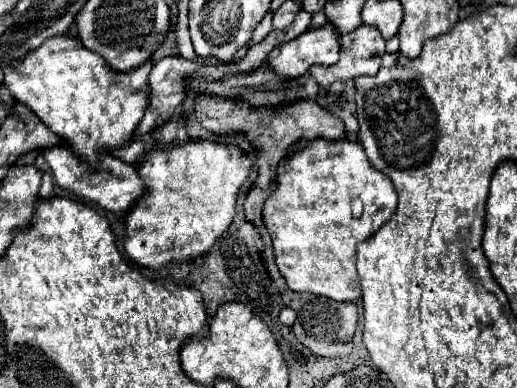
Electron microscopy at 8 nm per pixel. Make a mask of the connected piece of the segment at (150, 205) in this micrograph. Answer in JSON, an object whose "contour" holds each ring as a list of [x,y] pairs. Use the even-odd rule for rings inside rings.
{"contour":[[[189,141],[183,147],[173,147],[169,151],[151,149],[141,165],[137,165],[141,179],[147,185],[147,195],[137,201],[137,205],[125,215],[127,221],[127,255],[149,269],[161,269],[171,261],[193,261],[209,253],[215,241],[229,229],[235,221],[235,203],[239,189],[247,183],[251,173],[251,161],[233,145],[221,145],[215,141]]]}

